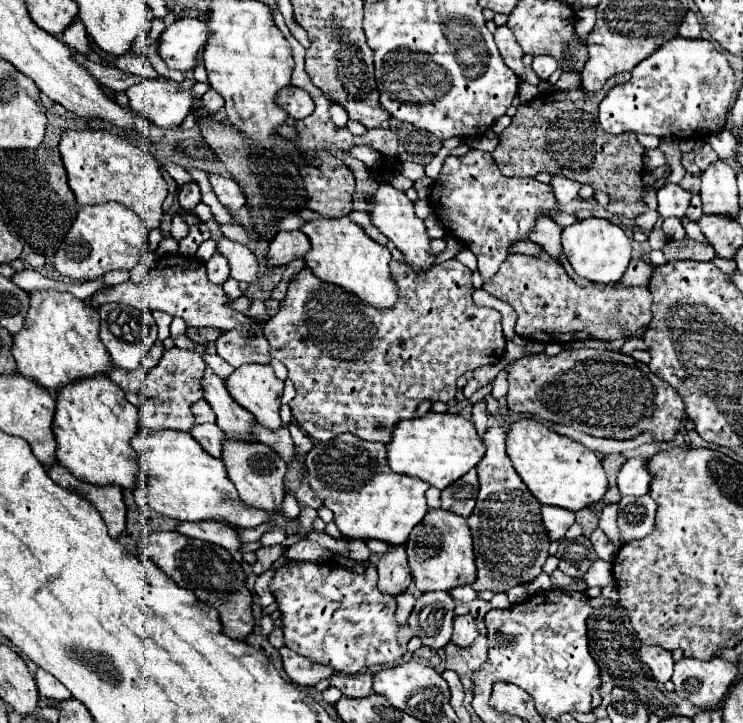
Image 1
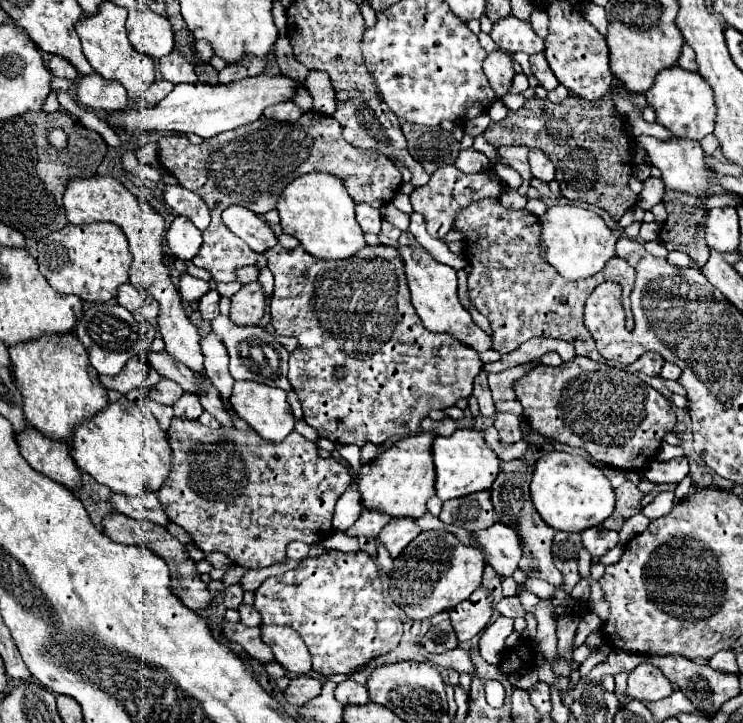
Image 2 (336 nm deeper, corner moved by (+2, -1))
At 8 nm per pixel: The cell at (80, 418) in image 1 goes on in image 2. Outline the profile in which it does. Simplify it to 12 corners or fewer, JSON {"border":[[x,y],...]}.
{"border":[[75,333],[9,347],[25,421],[71,441],[107,407]]}

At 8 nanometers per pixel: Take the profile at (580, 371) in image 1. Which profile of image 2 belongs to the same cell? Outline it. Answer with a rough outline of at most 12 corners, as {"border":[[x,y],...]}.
{"border":[[575,357],[515,383],[531,429],[645,471],[675,427],[637,375]]}

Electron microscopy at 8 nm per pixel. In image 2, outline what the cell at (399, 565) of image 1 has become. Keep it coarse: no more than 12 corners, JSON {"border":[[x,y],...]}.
{"border":[[391,519],[379,539],[395,559],[419,533],[415,519]]}

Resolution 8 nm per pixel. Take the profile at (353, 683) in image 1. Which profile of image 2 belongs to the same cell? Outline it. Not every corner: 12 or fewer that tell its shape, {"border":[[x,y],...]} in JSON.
{"border":[[353,679],[337,685],[335,699],[345,705],[369,703],[365,685]]}

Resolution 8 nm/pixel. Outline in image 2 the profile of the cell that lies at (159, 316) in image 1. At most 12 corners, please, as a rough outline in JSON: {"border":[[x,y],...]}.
{"border":[[125,283],[117,293],[117,303],[133,313],[143,305],[135,287]]}

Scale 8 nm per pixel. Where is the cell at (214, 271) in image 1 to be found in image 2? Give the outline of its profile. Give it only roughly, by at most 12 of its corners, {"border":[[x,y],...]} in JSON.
{"border":[[215,289],[201,297],[199,313],[205,321],[219,315],[219,293]]}

